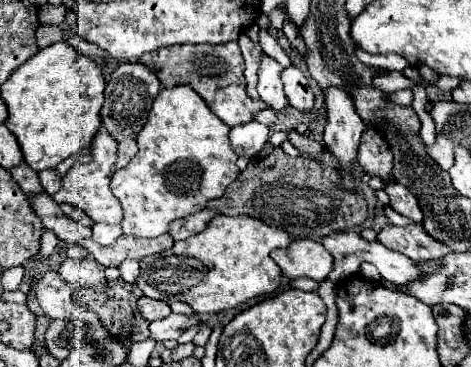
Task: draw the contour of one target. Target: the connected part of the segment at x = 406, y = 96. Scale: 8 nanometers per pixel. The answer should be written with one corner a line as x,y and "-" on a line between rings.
398,90
398,92
390,92
388,94
390,102
396,106
410,106
412,104
412,90

